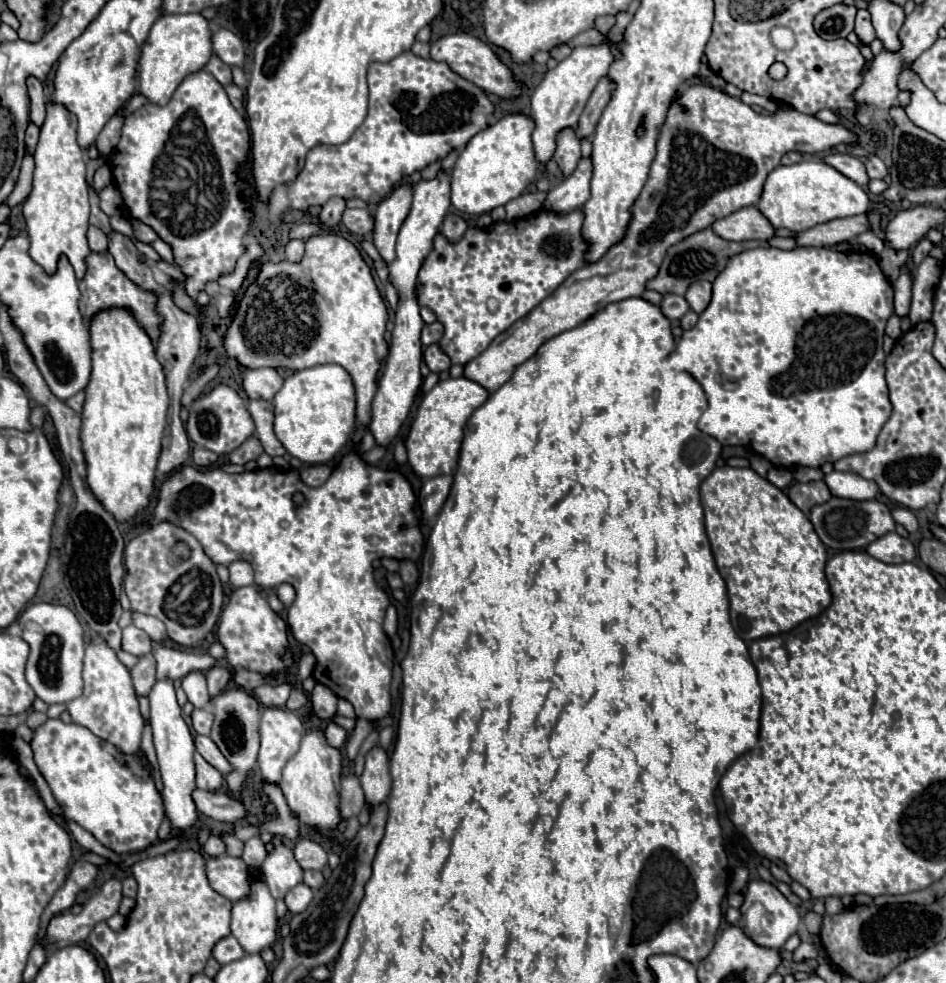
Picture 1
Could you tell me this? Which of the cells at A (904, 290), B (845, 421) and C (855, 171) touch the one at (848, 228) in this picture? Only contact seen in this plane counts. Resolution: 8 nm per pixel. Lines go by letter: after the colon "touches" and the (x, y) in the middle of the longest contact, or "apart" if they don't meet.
A: apart
B: touches (815, 246)
C: apart

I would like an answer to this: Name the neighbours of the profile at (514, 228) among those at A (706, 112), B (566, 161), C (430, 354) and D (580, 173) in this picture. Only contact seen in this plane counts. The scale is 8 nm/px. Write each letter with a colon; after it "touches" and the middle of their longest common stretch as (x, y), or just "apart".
A: touches (525, 314)
B: apart
C: touches (445, 352)
D: touches (559, 214)

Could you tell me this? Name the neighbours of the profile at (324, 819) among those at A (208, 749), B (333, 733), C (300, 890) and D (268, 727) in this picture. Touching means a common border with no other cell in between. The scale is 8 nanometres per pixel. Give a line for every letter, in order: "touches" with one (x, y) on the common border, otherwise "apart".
A: apart
B: touches (328, 741)
C: apart
D: touches (291, 756)

